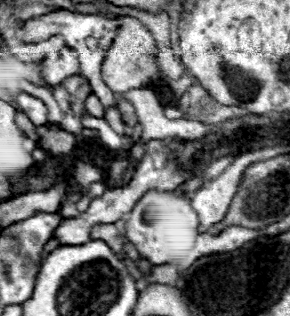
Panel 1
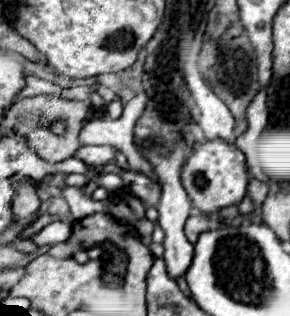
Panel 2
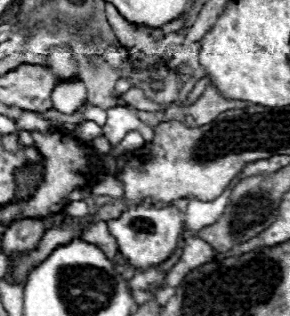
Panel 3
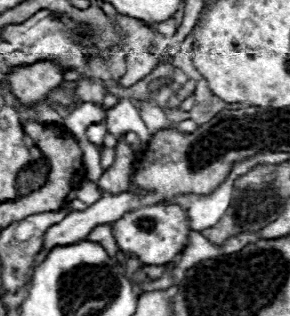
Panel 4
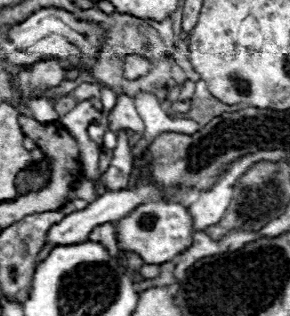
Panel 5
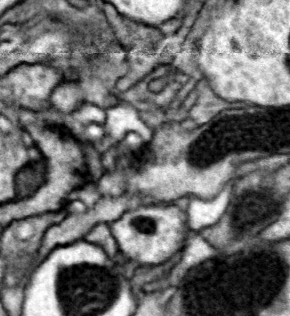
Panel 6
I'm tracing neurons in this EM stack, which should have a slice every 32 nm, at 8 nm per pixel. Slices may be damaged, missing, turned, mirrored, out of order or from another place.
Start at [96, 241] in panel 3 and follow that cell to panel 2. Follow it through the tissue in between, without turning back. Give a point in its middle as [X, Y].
[196, 224]

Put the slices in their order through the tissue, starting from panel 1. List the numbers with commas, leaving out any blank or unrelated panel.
1, 2, 5, 4, 6, 3

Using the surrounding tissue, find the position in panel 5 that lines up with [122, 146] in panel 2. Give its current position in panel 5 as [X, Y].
[145, 132]

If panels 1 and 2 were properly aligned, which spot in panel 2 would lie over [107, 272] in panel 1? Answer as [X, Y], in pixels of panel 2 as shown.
[231, 242]

